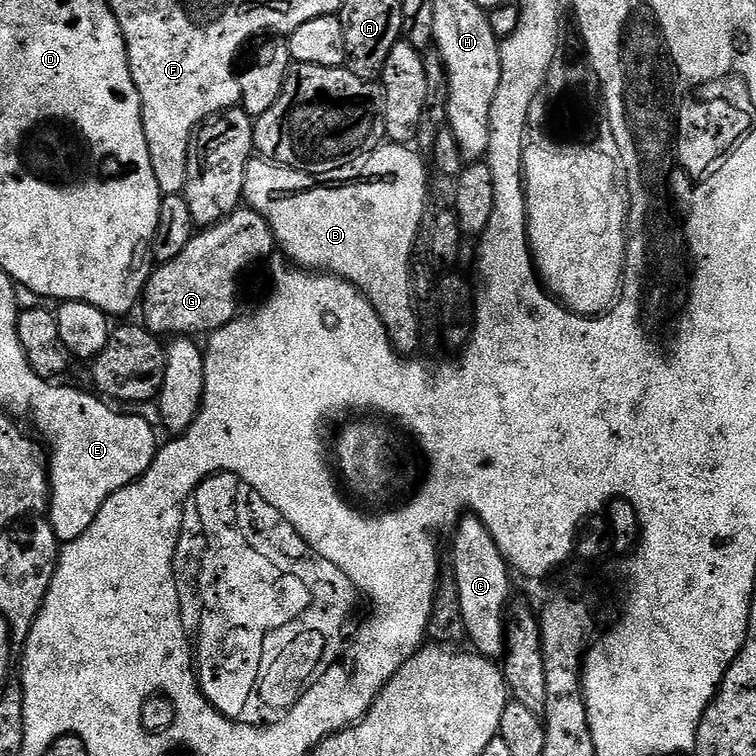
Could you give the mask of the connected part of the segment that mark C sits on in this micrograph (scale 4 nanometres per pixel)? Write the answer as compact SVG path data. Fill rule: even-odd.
M465 514L451 533L452 539L452 576L454 587L459 591L462 608L462 621L465 622L467 639L471 647L481 656L500 658L504 654L504 621L508 605L513 599L513 573L504 559L498 542L486 530L477 516Z

